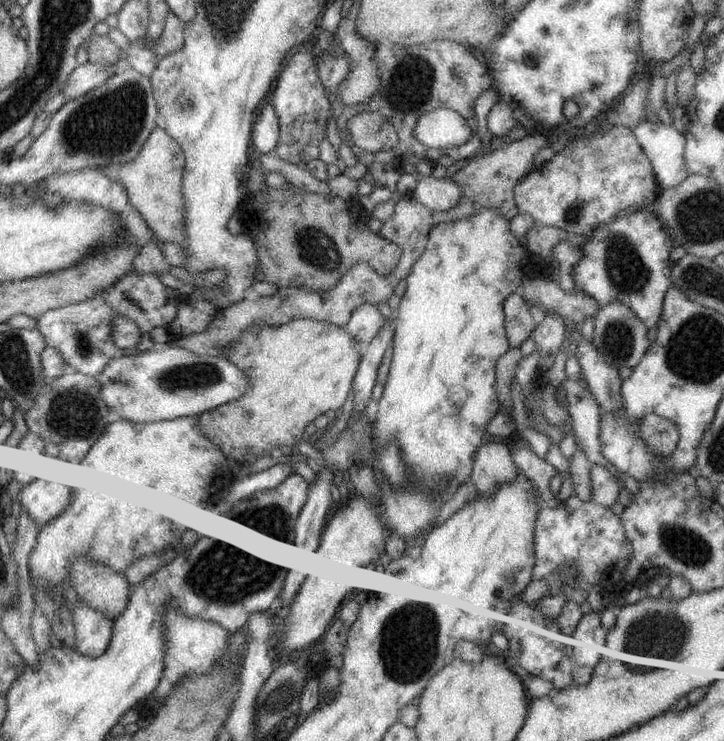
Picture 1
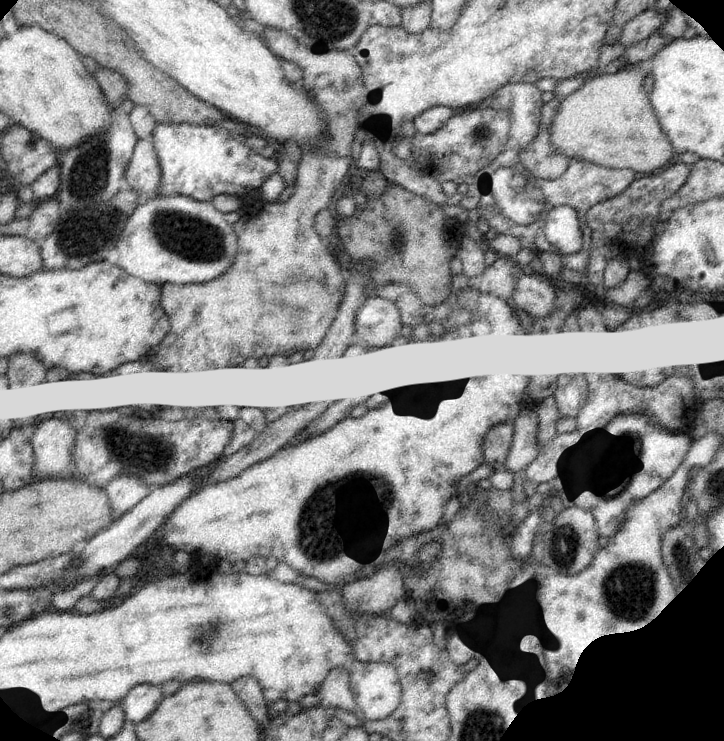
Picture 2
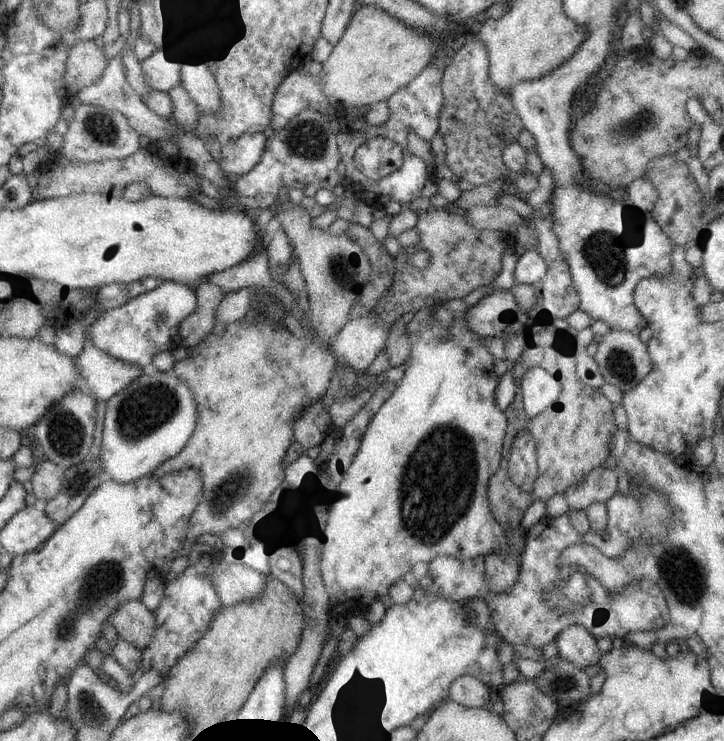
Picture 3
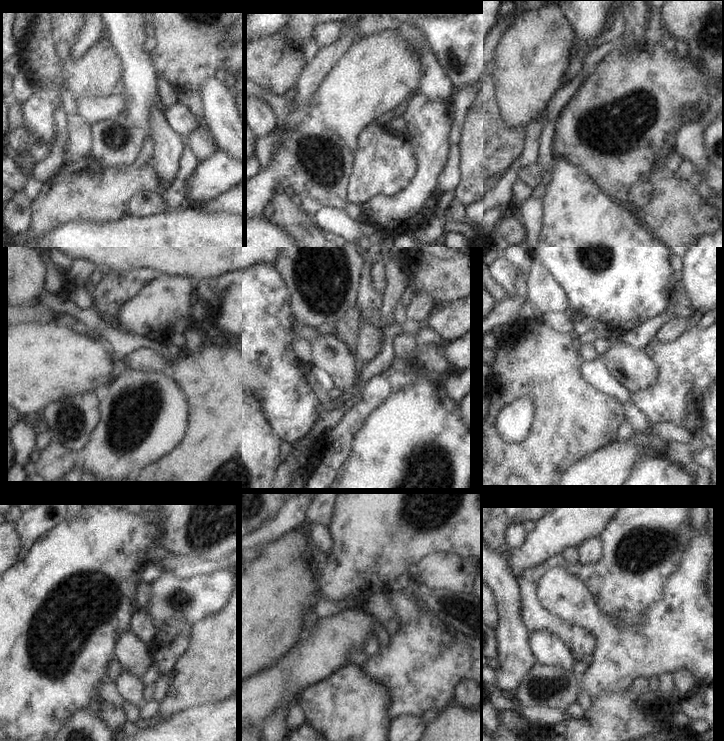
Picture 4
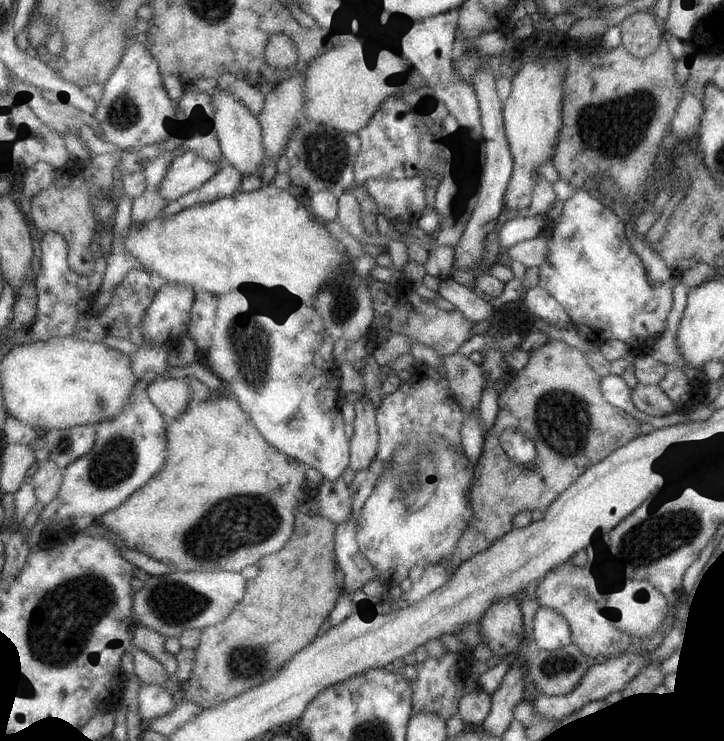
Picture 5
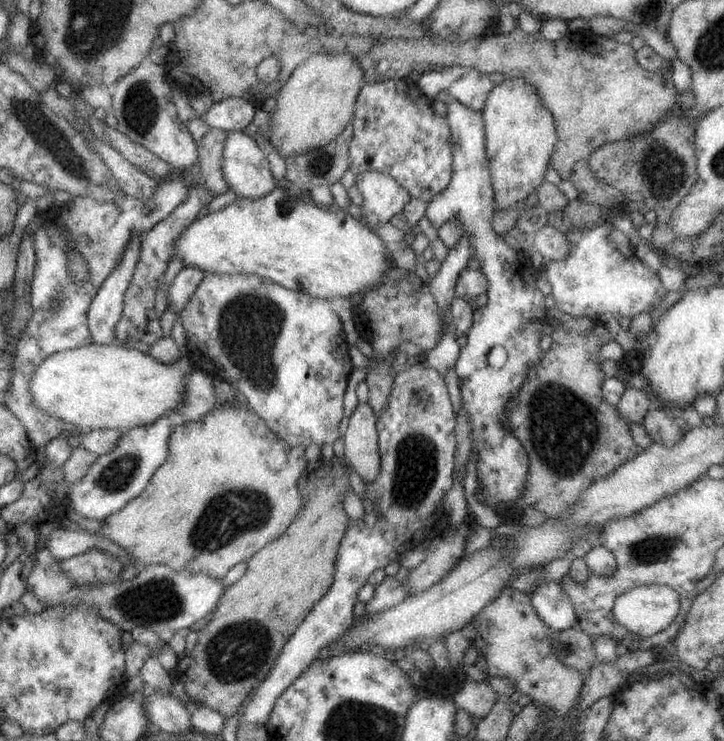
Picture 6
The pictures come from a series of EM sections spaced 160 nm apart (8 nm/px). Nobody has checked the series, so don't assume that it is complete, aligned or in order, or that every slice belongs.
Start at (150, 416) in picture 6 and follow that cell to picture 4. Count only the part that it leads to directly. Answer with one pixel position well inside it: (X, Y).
(27, 365)

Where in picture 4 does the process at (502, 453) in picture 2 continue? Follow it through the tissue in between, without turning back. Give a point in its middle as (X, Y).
(450, 319)

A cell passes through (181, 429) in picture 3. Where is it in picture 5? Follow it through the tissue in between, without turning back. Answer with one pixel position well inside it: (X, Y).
(129, 449)

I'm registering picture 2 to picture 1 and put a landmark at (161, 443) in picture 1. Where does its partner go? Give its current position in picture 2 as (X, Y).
(147, 292)

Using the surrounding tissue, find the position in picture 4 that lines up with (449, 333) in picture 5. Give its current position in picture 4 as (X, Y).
(440, 322)

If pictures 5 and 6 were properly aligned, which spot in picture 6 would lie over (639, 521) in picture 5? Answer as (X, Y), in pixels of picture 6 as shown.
(642, 528)

